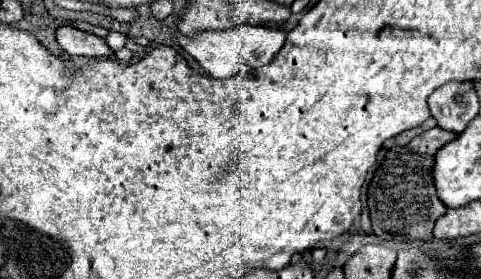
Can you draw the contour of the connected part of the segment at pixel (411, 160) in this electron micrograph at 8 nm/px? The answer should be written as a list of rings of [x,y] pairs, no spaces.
[[[434,127],[412,139],[404,147],[392,147],[386,151],[368,187],[368,209],[372,219],[372,231],[380,239],[398,241],[432,241],[432,229],[436,219],[446,213],[446,207],[436,195],[432,181],[434,153],[454,139],[454,133]]]

